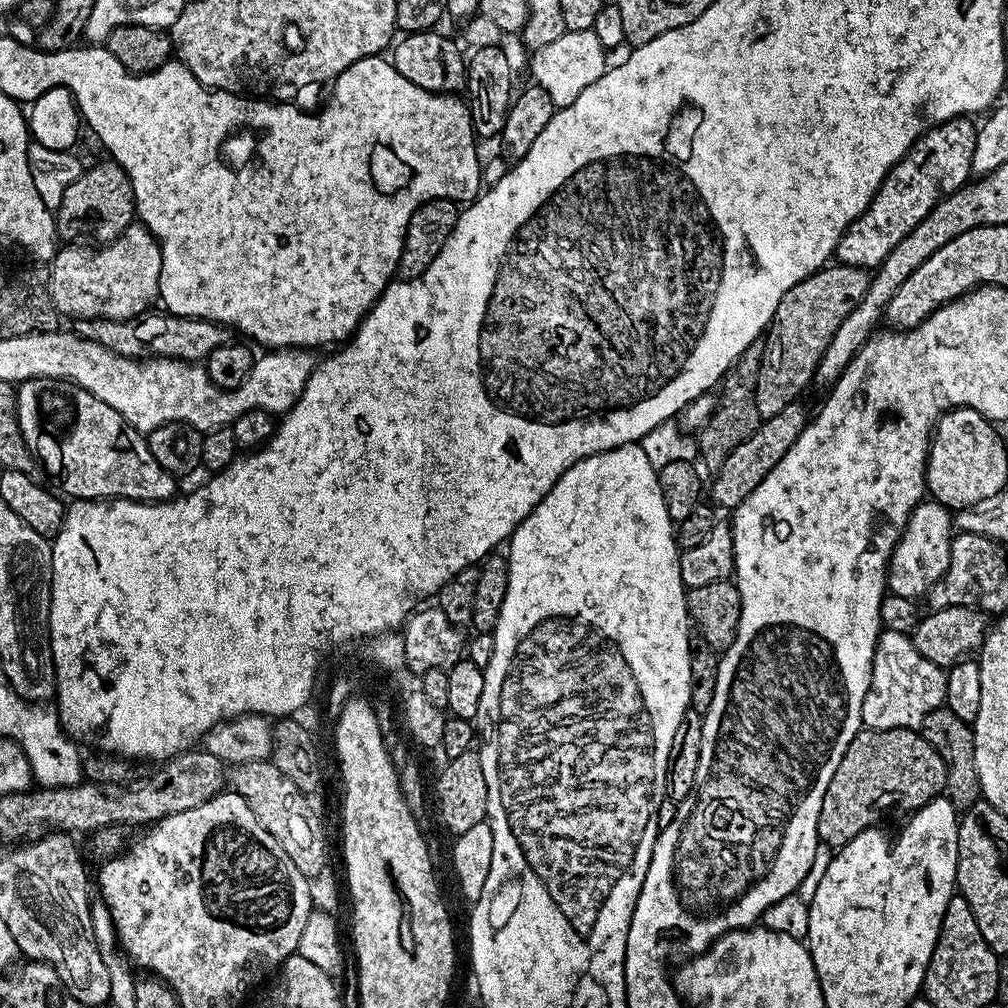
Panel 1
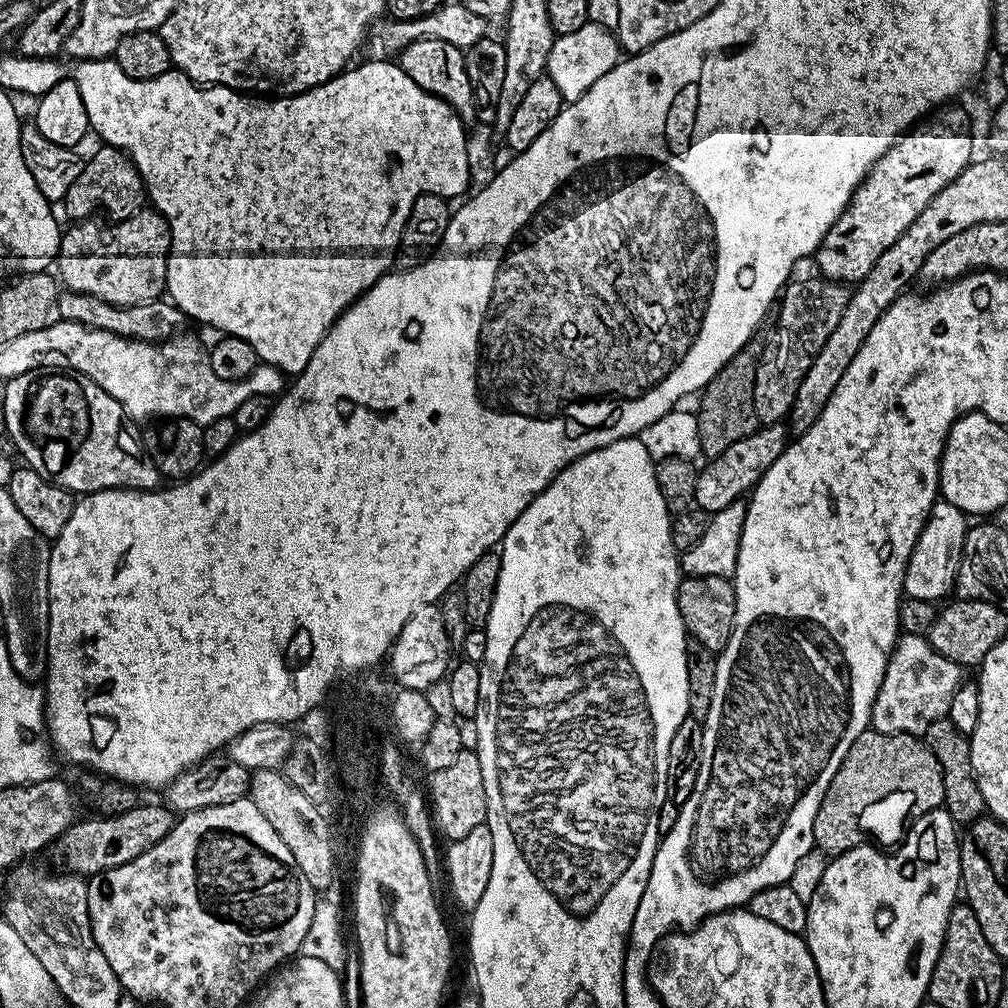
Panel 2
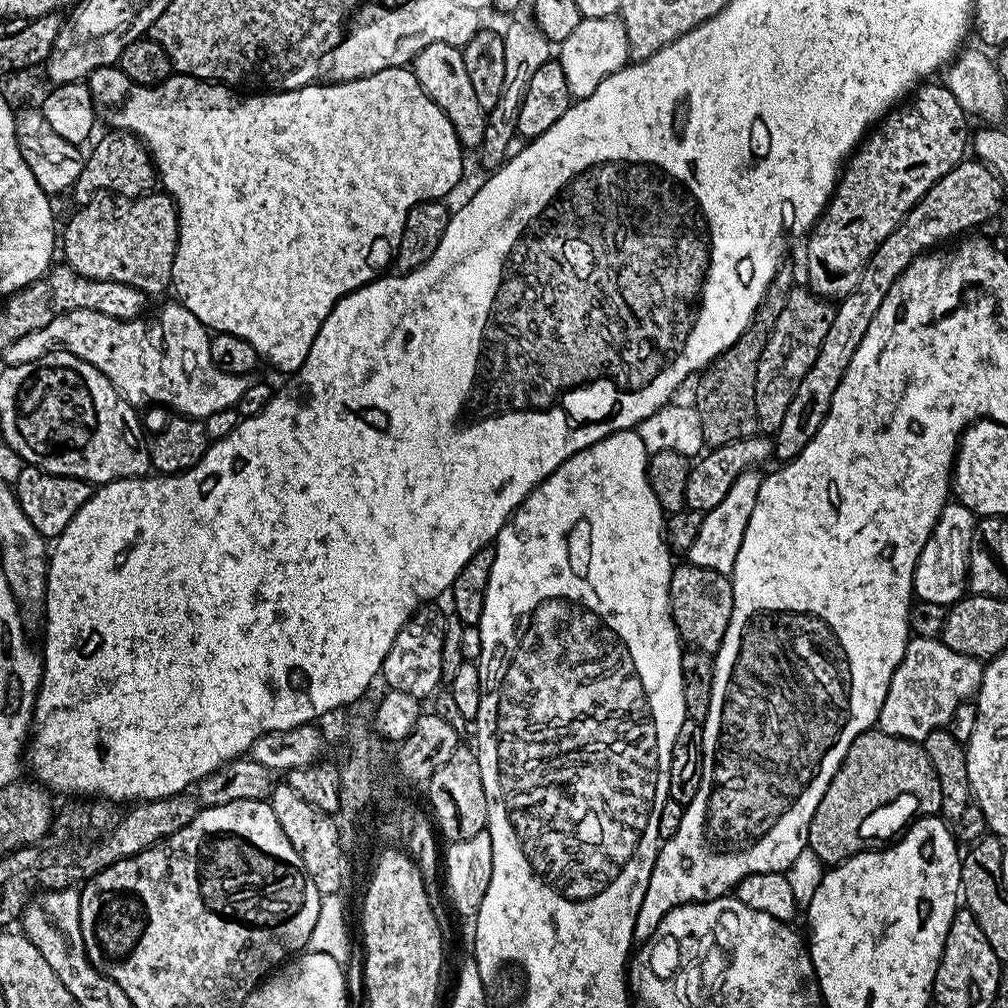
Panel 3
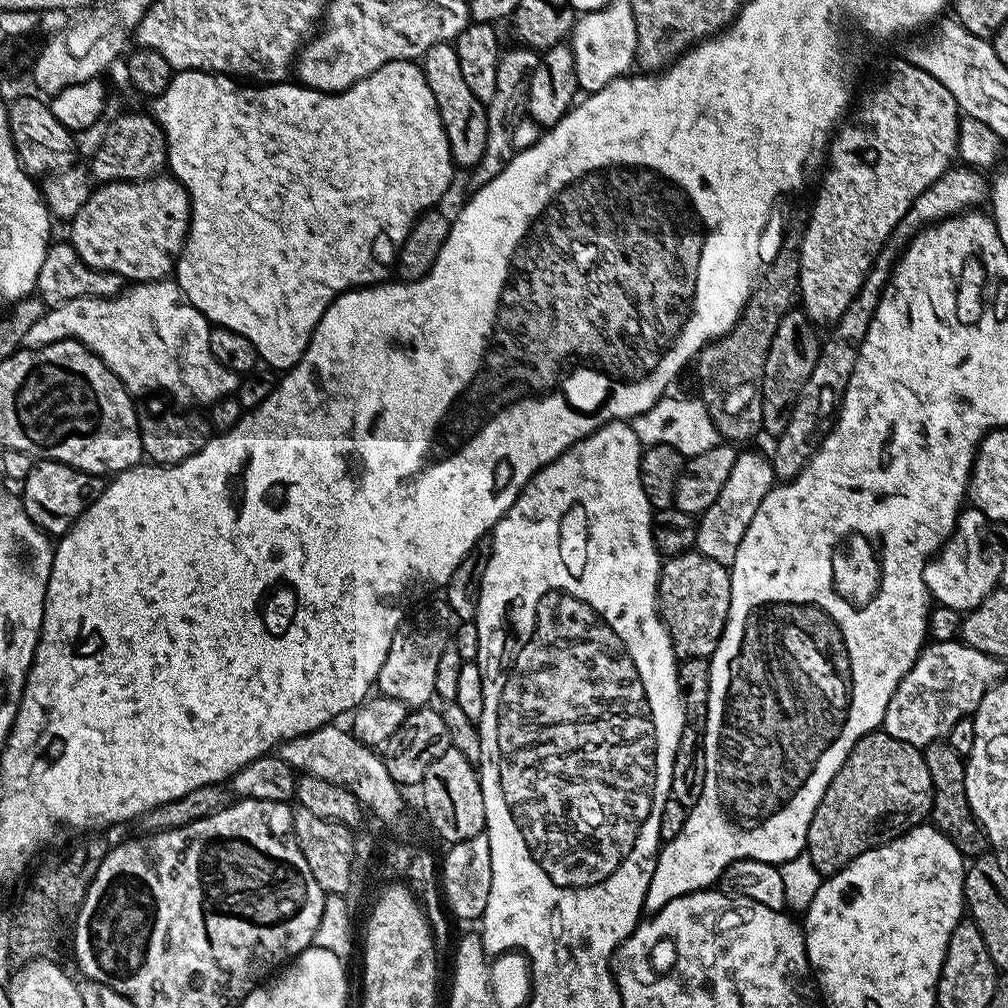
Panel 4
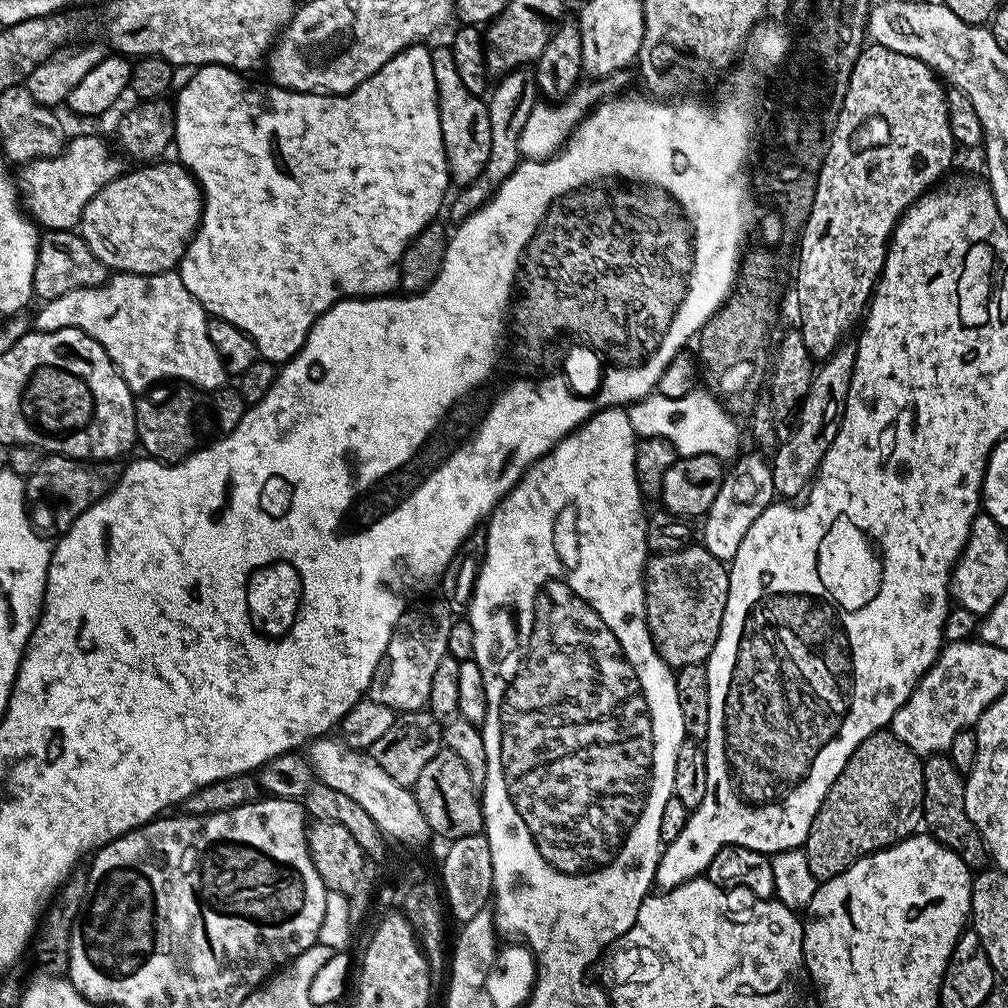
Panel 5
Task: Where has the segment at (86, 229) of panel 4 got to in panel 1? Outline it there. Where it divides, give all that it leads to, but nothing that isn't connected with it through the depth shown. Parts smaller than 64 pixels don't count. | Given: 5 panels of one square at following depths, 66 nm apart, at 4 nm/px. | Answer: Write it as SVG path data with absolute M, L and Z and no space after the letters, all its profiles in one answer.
M133 222L118 239L95 250L76 242L61 247L50 261L48 289L57 313L75 318L135 320L157 303L161 274L160 243L143 224Z

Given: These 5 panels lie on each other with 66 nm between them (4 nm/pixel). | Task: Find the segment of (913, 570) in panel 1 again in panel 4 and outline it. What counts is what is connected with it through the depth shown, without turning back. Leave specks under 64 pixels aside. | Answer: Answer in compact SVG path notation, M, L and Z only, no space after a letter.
M971 506L965 507L956 519L956 529L950 538L940 547L939 552L928 561L924 568L924 581L928 595L941 608L958 610L966 613L977 608L983 600L995 592L1000 584L1000 561L984 553L984 527L990 521L984 517L982 510Z

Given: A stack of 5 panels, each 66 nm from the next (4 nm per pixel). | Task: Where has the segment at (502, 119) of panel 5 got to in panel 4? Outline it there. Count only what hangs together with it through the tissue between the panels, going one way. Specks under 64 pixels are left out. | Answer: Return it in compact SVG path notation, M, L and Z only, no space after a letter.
M527 46L519 47L512 48L509 52L507 49L500 57L498 90L494 90L494 98L490 98L490 102L486 106L488 109L488 117L486 118L486 154L482 154L482 158L470 172L470 176L472 176L471 187L473 189L486 186L486 182L498 178L498 174L502 174L502 170L506 170L506 166L512 160L516 148L514 130L518 130L518 122L522 122L526 118L530 78L532 77L532 69L536 68L540 61L540 52Z

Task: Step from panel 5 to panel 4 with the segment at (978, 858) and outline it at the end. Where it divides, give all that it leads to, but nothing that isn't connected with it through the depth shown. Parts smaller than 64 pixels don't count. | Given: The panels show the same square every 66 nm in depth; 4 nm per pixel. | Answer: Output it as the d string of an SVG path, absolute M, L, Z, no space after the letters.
M947 739L935 740L922 749L926 758L926 766L930 770L930 782L932 783L932 811L930 823L937 828L965 858L975 858L985 855L986 837L980 823L974 818L970 810L970 802L966 802L966 778L964 777L965 757L950 746Z

